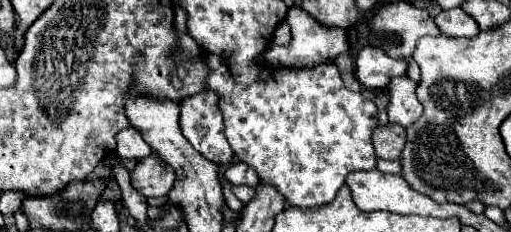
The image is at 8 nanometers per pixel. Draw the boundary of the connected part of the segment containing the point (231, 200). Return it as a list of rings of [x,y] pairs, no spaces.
[[[233,158],[231,161],[222,164],[219,167],[219,179],[222,183],[223,187],[223,196],[226,201],[227,206],[231,208],[234,212],[240,213],[242,211],[241,208],[243,208],[242,202],[240,202],[234,194],[231,192],[231,184],[226,180],[225,178],[225,172],[226,170],[233,164],[235,163],[235,159]]]

